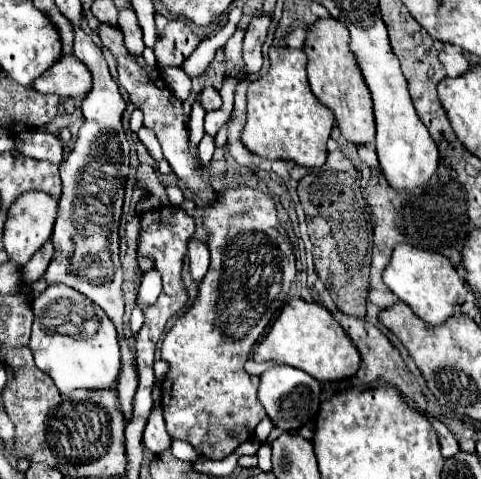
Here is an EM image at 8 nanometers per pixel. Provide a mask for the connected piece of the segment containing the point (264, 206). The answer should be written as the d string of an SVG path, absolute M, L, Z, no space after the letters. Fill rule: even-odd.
M101 25L101 41L103 45L117 57L119 85L129 93L131 103L143 111L145 125L155 131L163 155L169 161L171 169L185 185L185 191L193 197L205 201L203 205L203 227L207 231L207 249L211 255L211 265L207 275L201 281L199 295L195 303L175 319L173 327L167 331L161 343L161 359L169 363L169 371L161 381L161 409L167 423L167 433L173 439L183 439L191 443L199 455L225 459L231 455L243 441L253 437L257 423L265 417L265 409L257 399L259 377L247 375L243 365L253 353L253 345L265 333L267 325L275 317L275 313L285 305L291 283L297 275L295 253L289 241L287 231L281 231L281 219L275 209L275 201L271 195L251 189L245 183L239 183L235 189L227 189L225 193L217 193L201 175L199 159L189 151L189 137L185 131L185 111L181 101L173 97L171 89L163 83L161 73L151 71L143 57L131 55L123 45L123 33L109 25Z

